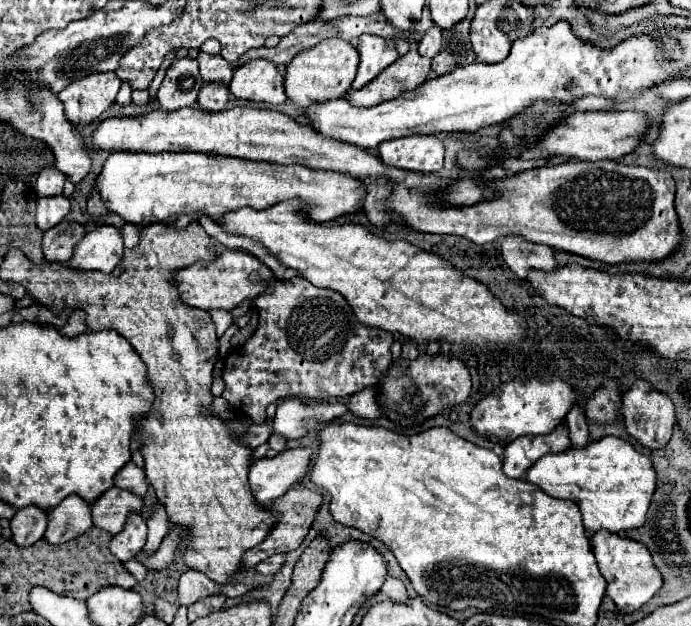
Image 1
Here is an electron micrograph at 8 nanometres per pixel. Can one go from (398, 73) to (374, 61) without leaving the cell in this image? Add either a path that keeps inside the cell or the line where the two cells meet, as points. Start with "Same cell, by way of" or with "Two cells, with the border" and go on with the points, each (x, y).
Two cells, with the border (351, 91), (360, 90), (362, 87), (368, 86), (368, 83), (379, 77), (380, 73), (386, 67), (392, 66), (392, 63), (395, 63), (399, 57)

